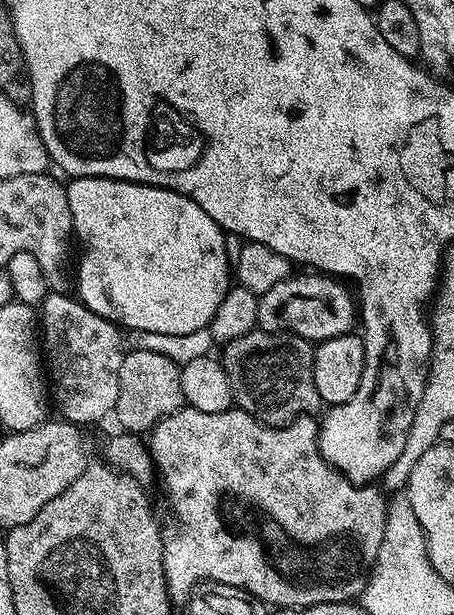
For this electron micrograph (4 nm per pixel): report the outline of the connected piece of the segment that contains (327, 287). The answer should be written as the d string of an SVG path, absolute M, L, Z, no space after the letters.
M292 273L277 281L273 289L259 296L259 327L272 333L299 335L303 339L322 341L352 334L357 323L357 299L342 287L338 278L326 273Z

